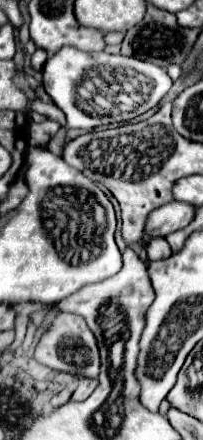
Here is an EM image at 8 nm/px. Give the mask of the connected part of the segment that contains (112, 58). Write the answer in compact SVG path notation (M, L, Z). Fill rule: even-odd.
M61 47L43 65L43 87L53 103L65 113L67 129L93 131L101 125L127 123L153 109L171 89L165 69L125 55L87 53L77 47ZM79 85L79 91L77 91Z

